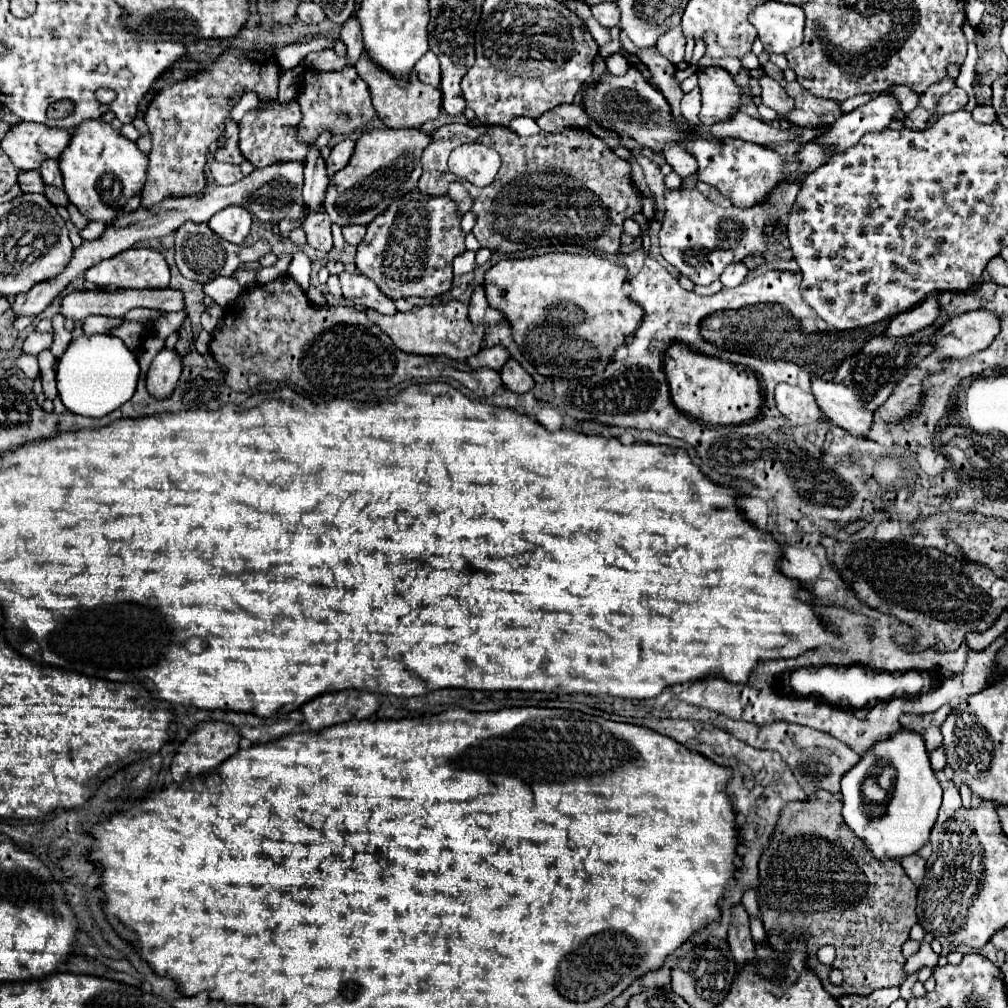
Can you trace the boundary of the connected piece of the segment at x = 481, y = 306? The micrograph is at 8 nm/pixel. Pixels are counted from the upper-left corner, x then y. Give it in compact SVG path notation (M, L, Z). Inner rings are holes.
M476 288L472 298L470 298L470 306L468 306L468 314L470 314L470 322L476 324L476 326L486 326L486 328L494 328L498 324L502 324L504 316L490 308L488 302L486 302L486 296L484 296L484 288Z

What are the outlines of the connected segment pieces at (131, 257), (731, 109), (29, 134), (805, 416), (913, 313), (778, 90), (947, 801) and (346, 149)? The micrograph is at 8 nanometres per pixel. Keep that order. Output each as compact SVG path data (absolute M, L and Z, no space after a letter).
M130 248L130 250L124 250L124 252L108 258L108 260L98 262L96 266L88 268L84 278L98 284L98 286L112 286L112 288L118 288L118 290L126 290L126 288L136 288L136 290L168 288L170 270L168 270L168 264L166 264L164 256L158 250Z
M708 66L700 74L700 92L702 92L702 110L700 122L706 126L728 122L740 110L742 90L736 84L734 76L722 68Z
M18 122L2 140L4 152L20 170L38 170L42 160L60 158L72 134L64 128L50 128L36 122Z
M784 382L776 386L776 408L794 424L810 424L822 418L822 412L812 394Z
M928 296L922 304L914 306L912 310L906 310L898 316L894 316L886 328L886 336L900 338L900 336L910 336L914 332L920 332L922 328L934 324L940 316L940 306L936 296Z
M762 76L760 84L762 84L762 102L768 108L774 108L780 118L786 118L786 112L794 108L794 100L790 100L790 96L786 96L786 90L768 76Z
M938 772L938 780L940 780L940 786L944 790L944 802L942 802L940 812L938 812L938 824L942 824L942 822L946 822L946 820L952 818L952 814L962 806L962 802L960 802L958 788L954 786L952 780L946 778L944 772Z
M346 138L346 140L338 142L338 144L332 148L332 152L330 152L330 156L328 156L328 162L326 162L328 174L334 174L334 172L338 172L340 168L344 168L344 166L348 164L350 156L354 154L354 144L356 144L354 140Z

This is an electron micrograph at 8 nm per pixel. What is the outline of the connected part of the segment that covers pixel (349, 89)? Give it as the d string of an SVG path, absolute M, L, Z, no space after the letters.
M346 66L336 72L306 68L294 102L302 110L302 120L298 124L298 140L302 144L312 144L322 132L330 132L332 136L346 136L354 130L368 126L376 118L376 112L370 100L370 88L352 66Z

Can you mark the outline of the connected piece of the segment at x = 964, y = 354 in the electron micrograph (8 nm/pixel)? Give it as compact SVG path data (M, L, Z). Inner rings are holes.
M986 310L954 316L934 334L934 352L944 358L968 358L992 344L1000 332L998 318Z

